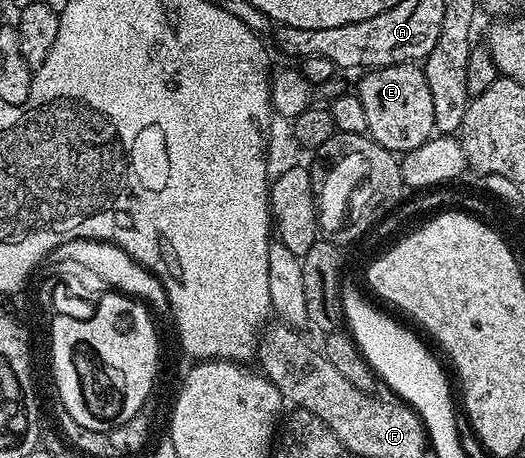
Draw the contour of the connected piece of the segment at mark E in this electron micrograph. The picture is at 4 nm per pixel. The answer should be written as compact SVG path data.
M415 62L391 64L389 67L373 67L365 70L354 94L362 101L366 112L367 134L387 151L403 153L418 149L436 131L434 101L430 97L430 85L426 85L423 66Z

